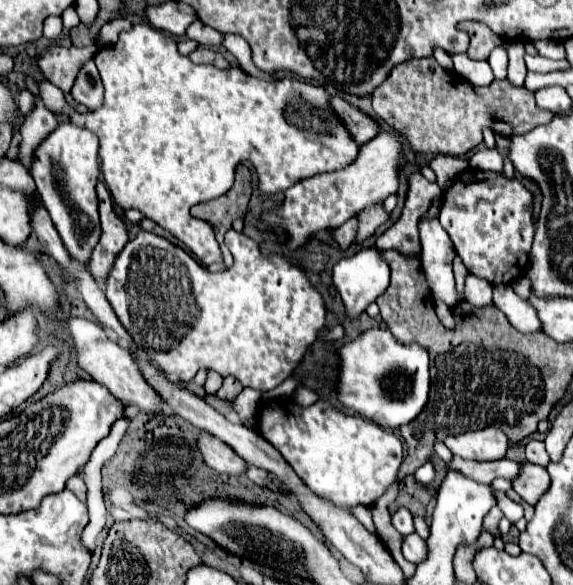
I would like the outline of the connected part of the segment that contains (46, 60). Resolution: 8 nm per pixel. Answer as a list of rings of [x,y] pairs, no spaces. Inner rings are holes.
[[[96,44],[80,46],[80,48],[76,48],[76,46],[72,46],[72,48],[54,46],[38,60],[38,66],[52,84],[60,86],[62,90],[68,90],[64,86],[74,84],[78,70],[82,68],[84,62],[88,62],[96,54],[96,50],[98,50]]]

